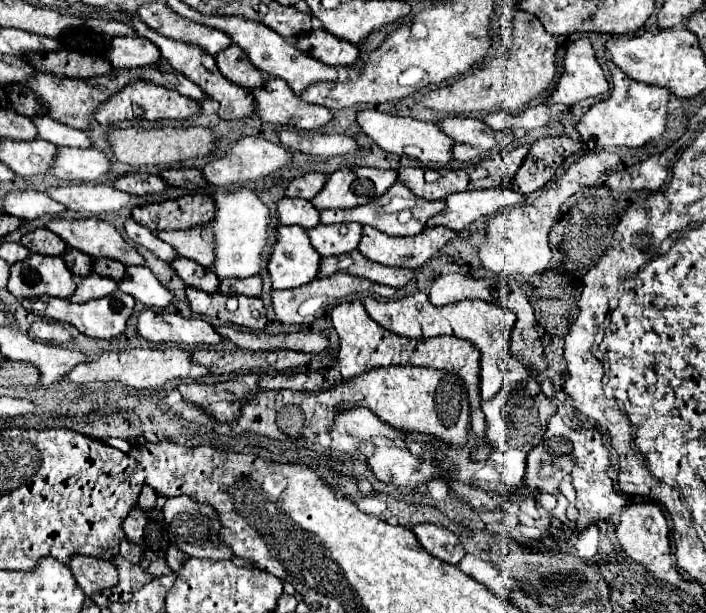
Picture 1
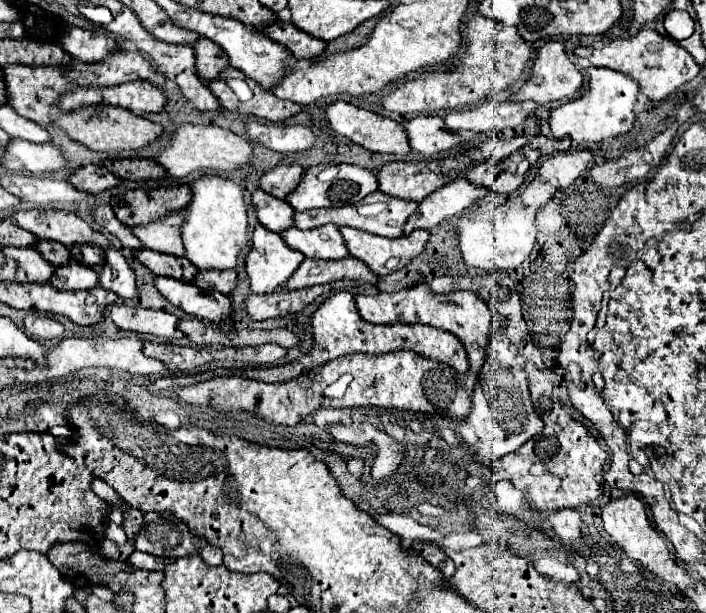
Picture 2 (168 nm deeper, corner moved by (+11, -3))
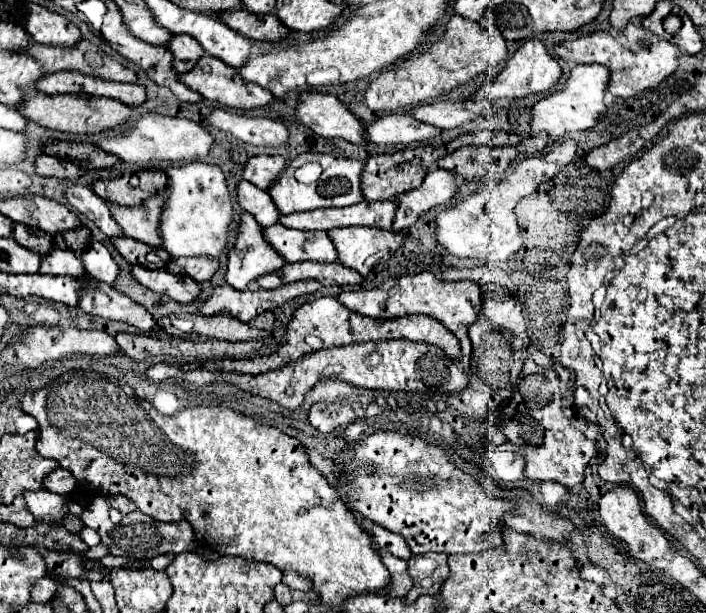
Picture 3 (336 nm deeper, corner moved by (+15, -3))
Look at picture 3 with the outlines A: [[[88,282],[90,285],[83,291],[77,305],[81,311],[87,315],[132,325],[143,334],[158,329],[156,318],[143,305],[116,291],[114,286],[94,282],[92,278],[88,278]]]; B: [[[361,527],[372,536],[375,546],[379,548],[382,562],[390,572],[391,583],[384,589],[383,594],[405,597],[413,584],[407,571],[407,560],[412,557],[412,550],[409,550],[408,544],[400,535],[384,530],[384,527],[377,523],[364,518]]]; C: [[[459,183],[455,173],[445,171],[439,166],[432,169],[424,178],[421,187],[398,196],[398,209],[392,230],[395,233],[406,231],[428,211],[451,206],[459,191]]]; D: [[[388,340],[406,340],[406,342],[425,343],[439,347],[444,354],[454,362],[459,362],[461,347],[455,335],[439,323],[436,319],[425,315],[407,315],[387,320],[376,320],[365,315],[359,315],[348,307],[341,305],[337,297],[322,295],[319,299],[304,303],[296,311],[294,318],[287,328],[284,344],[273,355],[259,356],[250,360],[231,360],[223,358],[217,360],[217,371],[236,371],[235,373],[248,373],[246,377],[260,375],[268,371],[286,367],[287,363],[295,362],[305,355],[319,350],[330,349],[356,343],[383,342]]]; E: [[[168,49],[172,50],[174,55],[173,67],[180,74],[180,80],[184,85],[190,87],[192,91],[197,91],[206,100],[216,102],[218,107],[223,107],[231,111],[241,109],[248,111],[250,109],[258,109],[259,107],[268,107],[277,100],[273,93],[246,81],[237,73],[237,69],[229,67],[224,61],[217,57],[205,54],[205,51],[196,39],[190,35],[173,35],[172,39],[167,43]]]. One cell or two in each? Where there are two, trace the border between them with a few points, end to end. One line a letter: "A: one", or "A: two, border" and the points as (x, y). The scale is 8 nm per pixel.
A: one
B: two, border (379, 550), (385, 549), (398, 558), (406, 560)
C: one
D: one
E: two, border (204, 53), (188, 72), (180, 74)

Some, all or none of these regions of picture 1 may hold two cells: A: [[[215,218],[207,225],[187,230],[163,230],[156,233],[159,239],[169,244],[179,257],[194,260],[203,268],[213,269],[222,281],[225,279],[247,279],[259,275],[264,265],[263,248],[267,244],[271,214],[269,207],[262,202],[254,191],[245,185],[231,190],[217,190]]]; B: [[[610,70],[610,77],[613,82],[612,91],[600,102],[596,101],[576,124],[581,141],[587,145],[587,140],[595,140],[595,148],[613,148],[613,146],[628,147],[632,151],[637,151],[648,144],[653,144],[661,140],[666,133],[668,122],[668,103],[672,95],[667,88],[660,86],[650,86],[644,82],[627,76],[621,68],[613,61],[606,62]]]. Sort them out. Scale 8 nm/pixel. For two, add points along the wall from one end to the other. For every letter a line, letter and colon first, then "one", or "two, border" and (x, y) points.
A: two, border (210, 223), (211, 231), (214, 234), (213, 268)
B: one

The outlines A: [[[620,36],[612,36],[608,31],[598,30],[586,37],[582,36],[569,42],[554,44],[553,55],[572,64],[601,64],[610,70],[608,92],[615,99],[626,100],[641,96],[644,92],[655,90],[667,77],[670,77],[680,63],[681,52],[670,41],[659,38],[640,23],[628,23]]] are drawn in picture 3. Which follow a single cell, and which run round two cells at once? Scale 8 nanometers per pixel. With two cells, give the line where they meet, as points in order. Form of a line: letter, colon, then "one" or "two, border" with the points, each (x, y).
A: one

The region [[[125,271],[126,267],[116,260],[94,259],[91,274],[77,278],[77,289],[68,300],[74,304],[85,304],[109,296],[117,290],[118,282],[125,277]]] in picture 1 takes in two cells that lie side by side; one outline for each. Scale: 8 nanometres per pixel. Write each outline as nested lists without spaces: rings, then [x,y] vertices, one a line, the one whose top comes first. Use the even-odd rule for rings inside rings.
[[[97,258],[93,260],[92,271],[95,271],[96,274],[103,277],[112,278],[112,280],[119,282],[125,277],[126,267],[116,260]]]
[[[91,271],[89,276],[78,277],[76,284],[75,293],[68,298],[74,304],[85,304],[87,301],[100,300],[118,288],[117,281],[96,274],[95,271]]]

